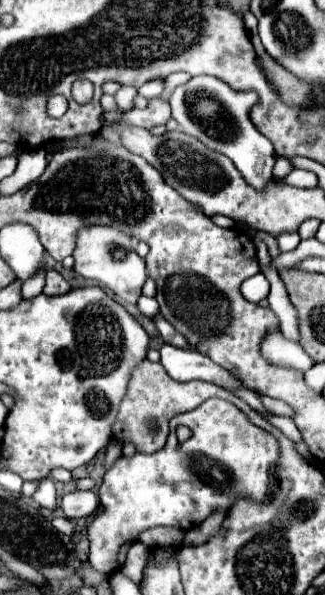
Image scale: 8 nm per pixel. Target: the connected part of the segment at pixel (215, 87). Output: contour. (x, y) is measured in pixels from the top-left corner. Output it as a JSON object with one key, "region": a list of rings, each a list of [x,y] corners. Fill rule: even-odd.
{"region":[[[202,76],[202,86],[178,86],[170,96],[170,106],[172,118],[186,134],[198,138],[210,150],[228,156],[244,180],[256,190],[262,190],[264,184],[272,178],[276,152],[272,142],[264,138],[264,134],[260,134],[250,120],[250,108],[256,98],[258,96],[254,92],[232,90],[220,78]]]}

